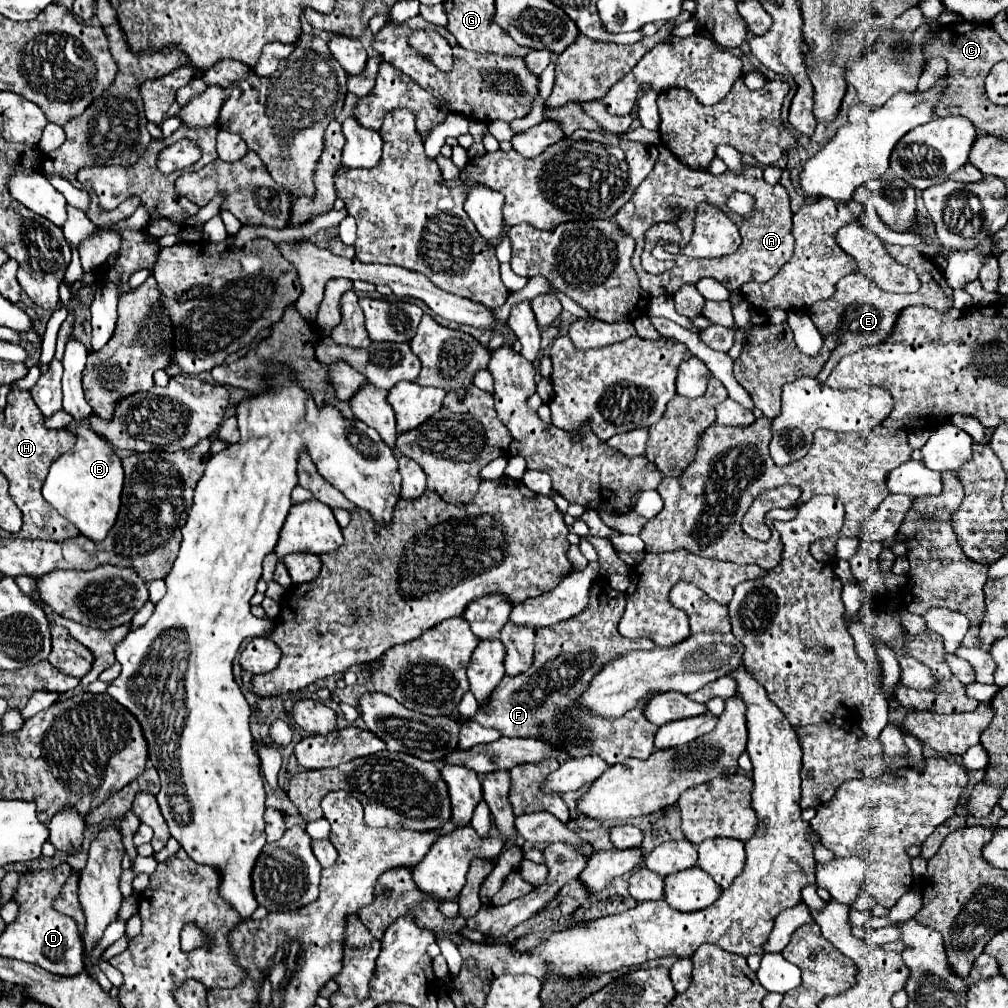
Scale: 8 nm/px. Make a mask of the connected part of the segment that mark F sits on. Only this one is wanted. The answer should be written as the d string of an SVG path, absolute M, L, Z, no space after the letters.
M602 576L600 580L596 580L592 584L590 606L588 606L588 610L582 612L582 616L570 618L570 620L554 624L554 626L538 626L536 640L534 640L532 666L518 676L504 676L502 682L498 684L498 690L494 690L494 694L490 698L490 706L486 710L478 708L474 720L486 728L494 728L494 730L502 732L502 736L508 736L508 738L536 738L536 740L550 742L552 746L558 746L558 750L568 754L568 758L584 758L584 756L596 754L602 760L606 760L610 766L614 766L626 758L648 758L654 752L654 734L658 730L658 726L650 724L644 716L644 708L652 696L644 698L640 702L640 706L626 712L626 716L620 716L618 720L606 720L606 718L602 720L600 716L594 718L584 708L580 710L580 702L578 702L578 698L584 694L584 690L590 686L592 678L602 670L604 664L620 658L622 654L626 654L630 650L652 650L654 648L654 642L650 642L648 638L628 640L618 634L618 622L624 612L624 598L626 596L622 592L612 590L608 580Z

